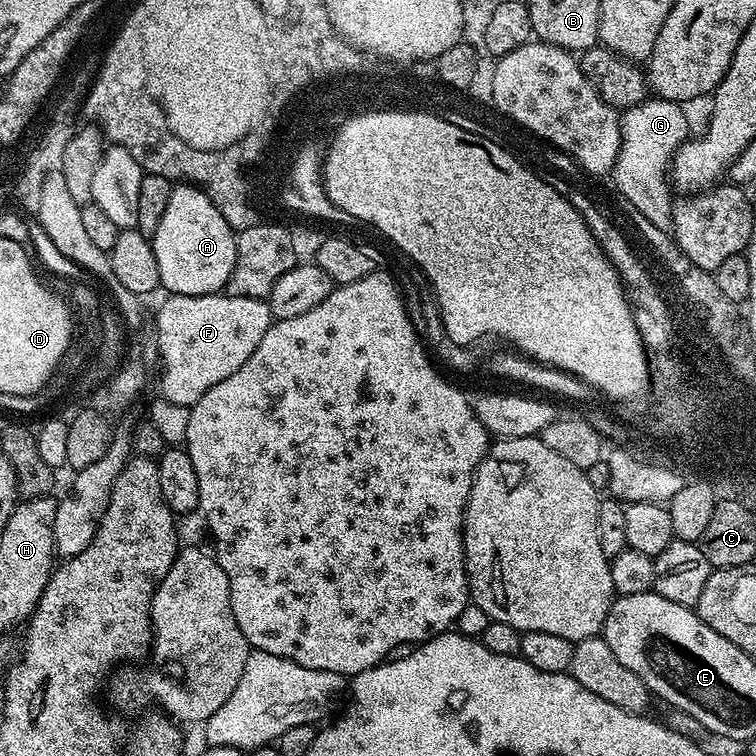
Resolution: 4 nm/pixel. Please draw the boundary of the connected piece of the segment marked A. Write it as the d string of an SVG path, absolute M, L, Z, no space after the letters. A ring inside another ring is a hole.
M180 182L173 187L170 202L166 206L166 214L162 214L162 222L158 222L158 230L150 237L154 258L158 262L160 288L168 294L178 296L211 296L225 287L234 270L236 257L236 232L228 225L226 218L214 206L204 189L187 182Z

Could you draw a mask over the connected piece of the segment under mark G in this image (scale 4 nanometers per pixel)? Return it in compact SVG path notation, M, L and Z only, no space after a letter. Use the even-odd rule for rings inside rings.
M648 98L621 115L621 145L616 155L612 179L619 192L632 204L631 209L644 215L647 223L662 234L672 232L672 184L668 173L676 150L689 137L688 118L681 103Z

